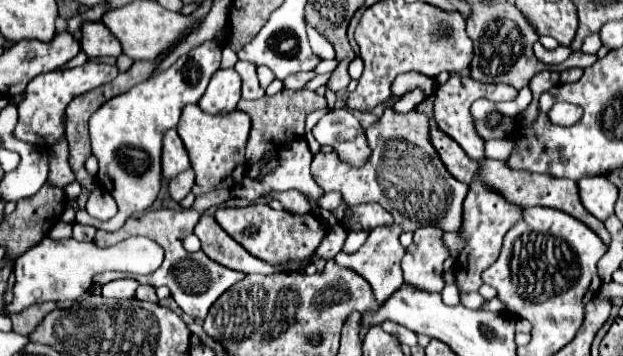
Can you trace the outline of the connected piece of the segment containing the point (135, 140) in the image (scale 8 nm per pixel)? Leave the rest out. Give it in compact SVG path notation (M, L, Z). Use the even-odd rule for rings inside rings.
M217 40L203 42L201 46L193 48L189 54L181 56L171 68L133 86L129 92L111 98L91 116L89 132L91 132L93 154L97 156L101 170L107 172L109 178L113 180L111 196L115 198L119 210L111 220L102 222L90 217L85 209L79 207L77 198L74 198L69 201L69 204L75 211L76 222L95 226L97 230L113 232L119 230L131 214L145 212L153 204L161 188L163 134L169 128L177 128L183 106L199 102L211 76L219 70L221 48L223 46Z

